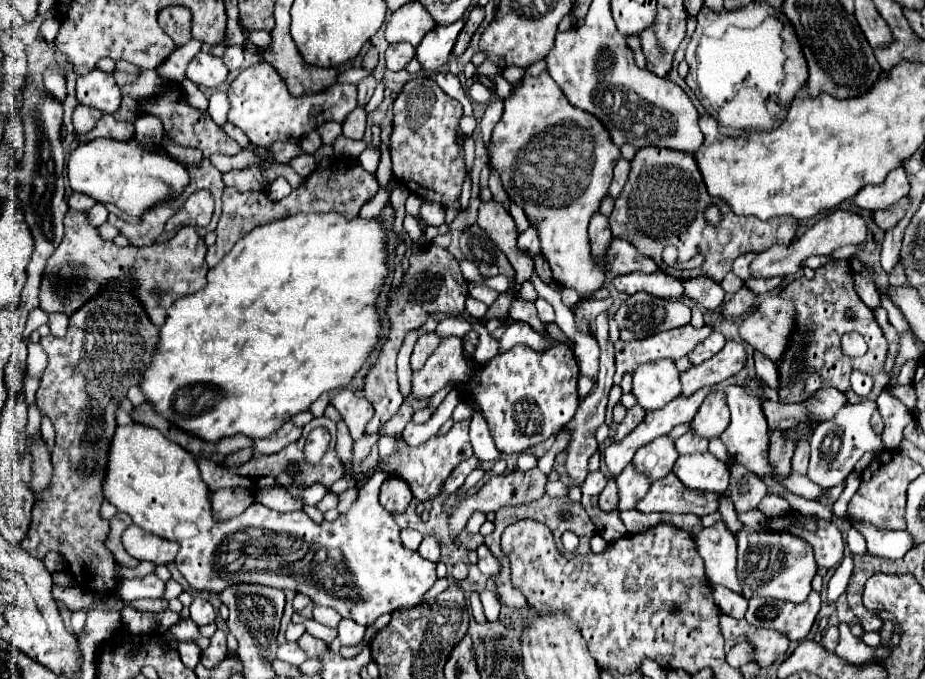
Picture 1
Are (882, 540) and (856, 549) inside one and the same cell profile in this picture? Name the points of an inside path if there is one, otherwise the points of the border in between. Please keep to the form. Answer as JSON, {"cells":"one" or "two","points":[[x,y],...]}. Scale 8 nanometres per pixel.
{"cells":"two","points":[[852,528],[858,529],[861,532],[861,535],[863,535],[864,540],[866,541],[868,554]]}

